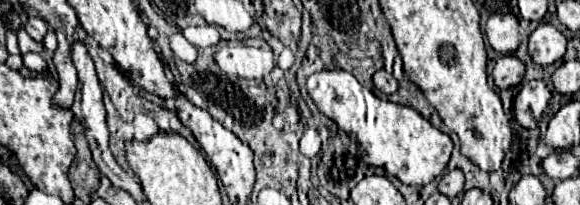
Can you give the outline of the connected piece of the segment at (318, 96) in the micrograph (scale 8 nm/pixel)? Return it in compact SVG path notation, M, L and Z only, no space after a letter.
M339 68L311 74L307 78L307 92L327 118L335 120L343 132L357 138L371 166L385 168L387 174L397 176L409 186L425 186L443 174L451 158L453 140L411 106L378 98L371 89L361 86L351 72Z

